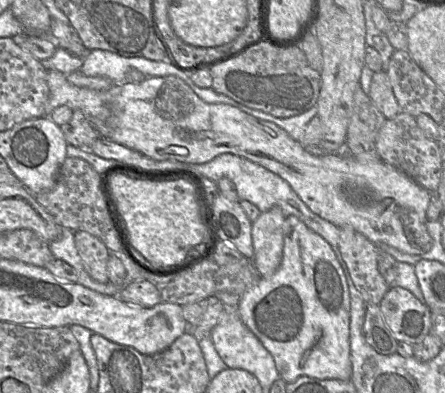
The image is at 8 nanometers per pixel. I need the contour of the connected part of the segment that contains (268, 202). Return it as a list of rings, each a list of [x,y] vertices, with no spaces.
[[[230,153],[221,154],[211,161],[203,164],[190,164],[190,166],[185,166],[185,168],[193,170],[200,174],[203,178],[208,178],[215,182],[218,182],[224,177],[230,179],[236,187],[239,199],[250,201],[256,205],[262,213],[267,212],[273,207],[279,207],[286,216],[294,215],[298,217],[308,228],[320,235],[330,244],[337,256],[337,259],[341,263],[343,269],[345,269],[345,265],[342,261],[338,248],[340,228],[312,212],[292,189],[288,182],[277,174],[244,157]]]

